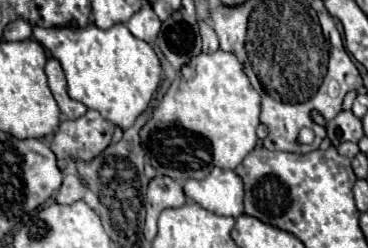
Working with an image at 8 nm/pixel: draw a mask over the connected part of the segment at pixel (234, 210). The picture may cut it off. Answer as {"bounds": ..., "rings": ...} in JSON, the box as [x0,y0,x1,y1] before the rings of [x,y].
{"bounds":[183,168,243,218],"rings":[[[213,168],[213,172],[199,180],[187,180],[183,184],[183,190],[189,200],[201,204],[203,208],[239,218],[243,214],[243,184],[241,176],[237,176],[233,170],[225,168]]]}

